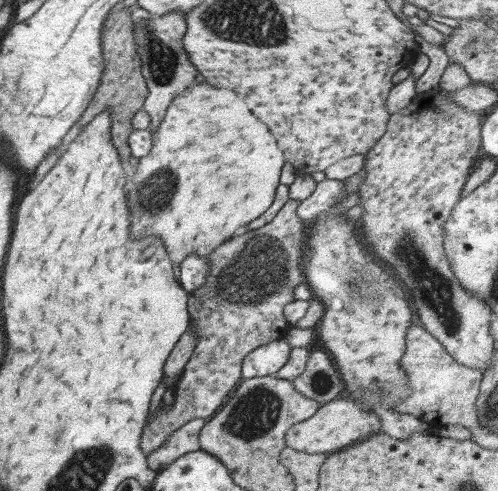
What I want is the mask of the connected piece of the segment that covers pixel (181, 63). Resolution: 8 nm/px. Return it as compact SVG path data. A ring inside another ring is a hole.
M168 12L166 16L152 15L149 20L135 20L132 29L136 52L141 62L141 73L148 86L143 109L151 116L148 130L152 132L162 122L172 100L196 83L199 72L189 59L183 45L187 24L180 12Z

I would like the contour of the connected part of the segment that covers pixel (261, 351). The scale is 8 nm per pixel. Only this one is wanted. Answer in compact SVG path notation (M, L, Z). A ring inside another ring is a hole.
M278 339L249 352L241 366L242 380L264 377L278 372L288 360L292 346L285 339Z

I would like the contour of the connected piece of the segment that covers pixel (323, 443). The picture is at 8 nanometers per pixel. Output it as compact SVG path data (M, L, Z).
M343 395L320 406L316 414L308 420L293 424L292 428L286 432L285 442L287 447L298 452L331 454L364 442L372 436L378 436L378 433L382 433L381 420L378 415L367 410L360 400Z

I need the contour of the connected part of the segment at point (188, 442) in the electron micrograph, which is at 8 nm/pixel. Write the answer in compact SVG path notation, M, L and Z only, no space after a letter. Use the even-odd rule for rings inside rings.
M208 419L189 420L182 428L176 432L158 450L150 452L147 456L148 468L156 472L166 470L174 460L186 456L188 452L202 450L200 447L200 432Z

